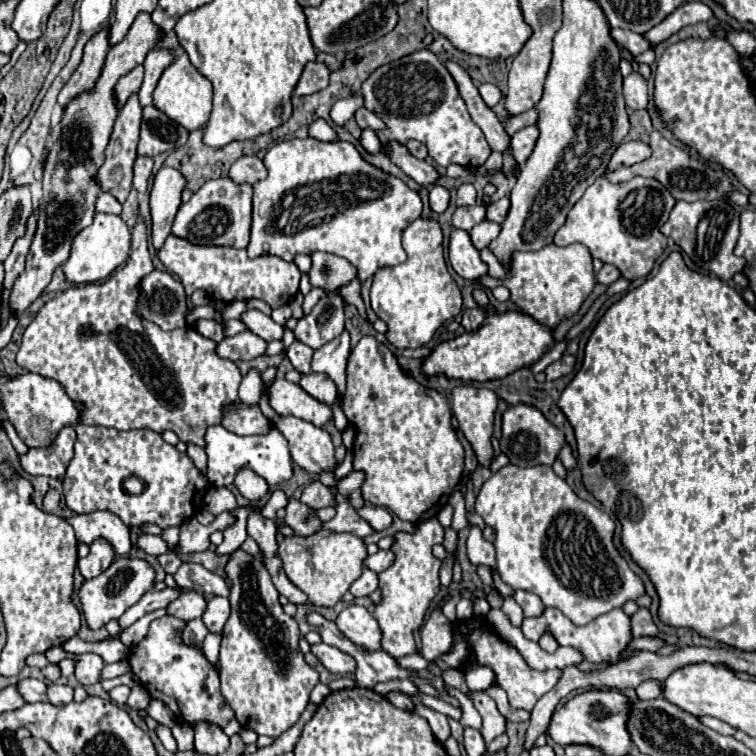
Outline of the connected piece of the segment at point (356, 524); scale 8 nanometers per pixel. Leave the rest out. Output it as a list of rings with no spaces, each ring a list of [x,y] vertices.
[[[334,490],[334,494],[336,494],[338,504],[342,504],[342,506],[336,508],[338,514],[336,514],[330,522],[324,522],[322,528],[324,528],[324,530],[330,530],[330,532],[350,532],[350,534],[356,534],[356,536],[360,536],[360,538],[372,534],[374,530],[370,528],[370,524],[368,524],[366,520],[362,520],[362,518],[356,514],[356,510],[354,510],[336,490]]]

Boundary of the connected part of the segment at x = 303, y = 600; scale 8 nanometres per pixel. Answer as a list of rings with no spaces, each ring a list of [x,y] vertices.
[[[252,512],[248,518],[248,534],[260,546],[264,556],[264,564],[272,576],[272,582],[280,594],[284,594],[292,604],[308,604],[308,598],[302,590],[298,590],[288,576],[284,574],[282,560],[278,556],[278,542],[276,542],[276,524],[274,520],[264,518],[260,512]]]

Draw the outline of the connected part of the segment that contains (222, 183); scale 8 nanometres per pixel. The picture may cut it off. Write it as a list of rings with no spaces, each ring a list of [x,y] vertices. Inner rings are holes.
[[[230,178],[208,180],[188,202],[184,202],[174,218],[172,234],[200,246],[232,246],[246,248],[250,236],[252,186],[234,184]]]

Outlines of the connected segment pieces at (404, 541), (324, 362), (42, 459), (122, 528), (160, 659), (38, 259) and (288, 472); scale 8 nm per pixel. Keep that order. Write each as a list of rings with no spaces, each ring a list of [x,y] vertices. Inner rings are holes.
[[[430,518],[418,524],[416,532],[396,532],[394,534],[394,562],[384,572],[378,574],[382,600],[374,608],[374,618],[382,630],[382,648],[394,658],[402,658],[416,652],[416,638],[414,634],[422,628],[424,616],[432,606],[438,590],[440,590],[440,566],[442,562],[434,558],[432,546],[444,540],[444,528],[438,518]]]
[[[344,330],[338,338],[314,350],[314,356],[312,356],[312,372],[328,374],[336,382],[340,394],[344,394],[344,388],[346,388],[348,354],[350,354],[350,334],[348,330]]]
[[[68,424],[56,434],[56,440],[48,448],[28,448],[26,454],[20,454],[20,464],[30,476],[48,476],[64,480],[68,460],[72,460],[76,442],[76,430]]]
[[[98,510],[90,514],[74,514],[66,522],[74,528],[78,542],[92,544],[96,538],[106,538],[120,556],[126,556],[132,548],[130,530],[114,512]]]
[[[172,616],[154,620],[146,638],[130,648],[130,668],[140,678],[142,686],[150,692],[150,696],[168,704],[180,722],[194,724],[198,720],[204,720],[224,728],[234,718],[234,712],[220,694],[218,670],[208,664],[208,660],[198,648],[184,646],[180,638],[172,634],[178,632],[182,626],[184,622]]]
[[[138,14],[124,40],[120,40],[120,44],[114,44],[108,50],[100,80],[96,80],[96,88],[92,88],[92,92],[84,92],[84,96],[76,96],[76,100],[72,100],[72,104],[68,104],[68,108],[64,108],[62,112],[60,134],[50,134],[48,158],[42,180],[42,198],[36,210],[36,236],[26,258],[26,268],[16,278],[16,284],[12,286],[10,294],[10,308],[14,312],[22,314],[44,292],[44,288],[52,280],[54,270],[62,266],[64,260],[68,260],[68,252],[76,234],[88,224],[92,224],[96,214],[94,206],[100,196],[96,172],[100,170],[100,164],[104,164],[104,148],[108,146],[114,120],[118,116],[114,86],[120,76],[130,72],[136,64],[144,62],[148,50],[156,46],[160,36],[162,34],[158,26],[150,20],[150,14]]]
[[[210,426],[206,430],[206,454],[208,454],[208,481],[212,486],[230,486],[236,472],[248,468],[268,480],[270,486],[278,486],[292,476],[292,458],[288,452],[288,442],[280,436],[278,428],[272,426],[264,436],[238,436],[228,432],[224,426]]]

